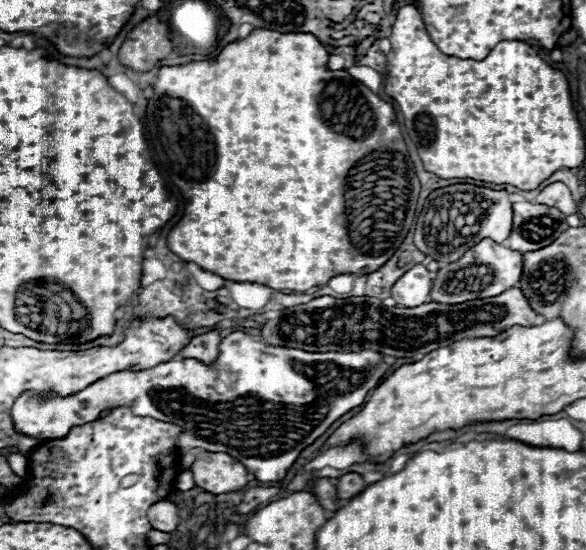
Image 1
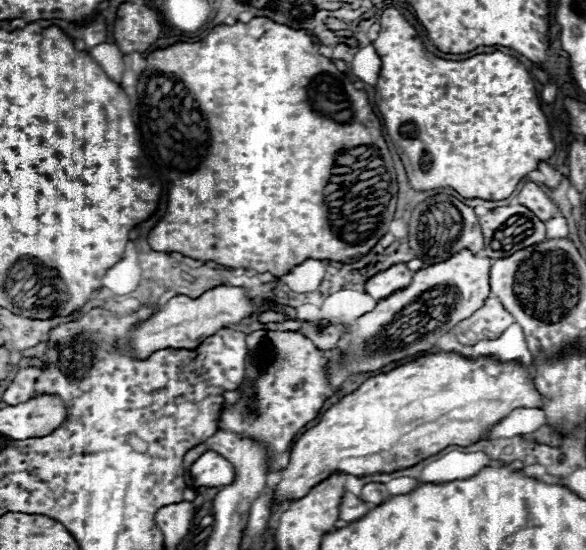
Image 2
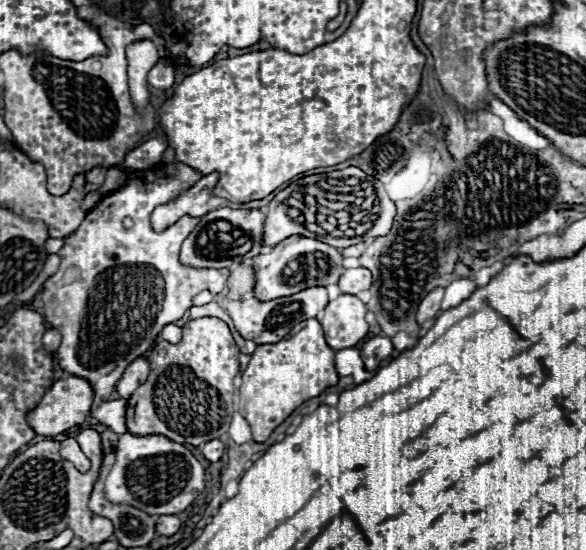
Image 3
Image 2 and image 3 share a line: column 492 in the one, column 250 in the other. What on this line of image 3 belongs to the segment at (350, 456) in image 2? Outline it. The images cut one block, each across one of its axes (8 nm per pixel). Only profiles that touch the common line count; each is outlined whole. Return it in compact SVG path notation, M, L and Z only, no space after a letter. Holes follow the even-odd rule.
M316 318L304 320L302 328L276 344L260 344L248 368L242 374L240 414L250 422L256 442L264 442L276 426L280 426L302 402L320 396L326 388L338 384L334 366L334 350L326 344L322 324Z

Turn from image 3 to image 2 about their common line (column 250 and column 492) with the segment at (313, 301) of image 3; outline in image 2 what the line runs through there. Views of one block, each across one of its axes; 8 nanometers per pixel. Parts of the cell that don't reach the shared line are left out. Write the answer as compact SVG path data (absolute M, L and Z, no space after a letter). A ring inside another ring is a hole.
M488 298L486 306L478 308L470 318L462 320L452 334L456 334L456 340L460 344L476 344L480 340L496 340L502 336L502 332L514 324L512 314L500 304L498 298Z

